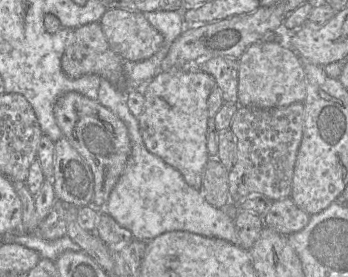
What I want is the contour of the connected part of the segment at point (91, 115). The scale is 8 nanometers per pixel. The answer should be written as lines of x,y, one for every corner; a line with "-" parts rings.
72,91
62,95
54,106
56,123
75,150
89,165
94,177
92,206
104,211
105,204
131,155
128,130
124,122
98,100

